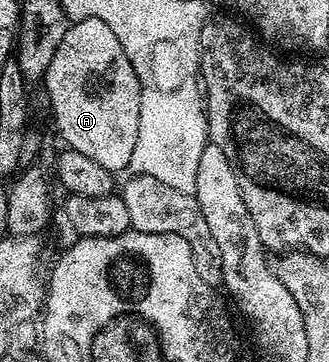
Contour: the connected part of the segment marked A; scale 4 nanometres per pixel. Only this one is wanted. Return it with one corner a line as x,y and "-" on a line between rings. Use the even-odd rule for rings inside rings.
85,18
70,25
47,67
44,86
64,145
83,152
103,168
128,171
135,140
139,140
141,85
123,44
119,44
119,36
103,20

